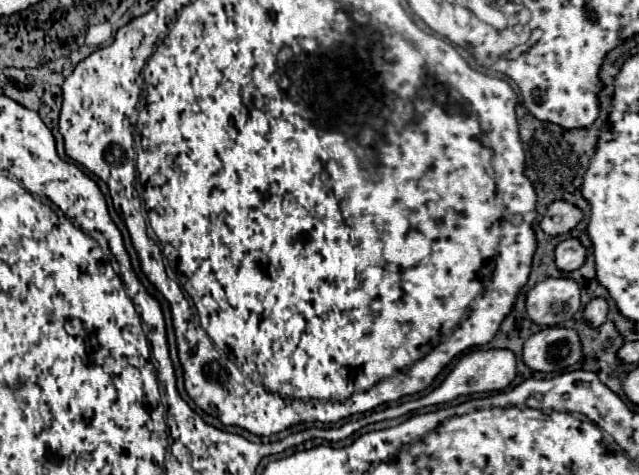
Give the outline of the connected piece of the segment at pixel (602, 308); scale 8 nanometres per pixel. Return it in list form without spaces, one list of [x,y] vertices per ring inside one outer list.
[[[598,297],[598,299],[592,299],[586,309],[584,309],[584,319],[592,325],[592,327],[600,327],[604,321],[606,321],[606,315],[608,315],[608,301]]]

